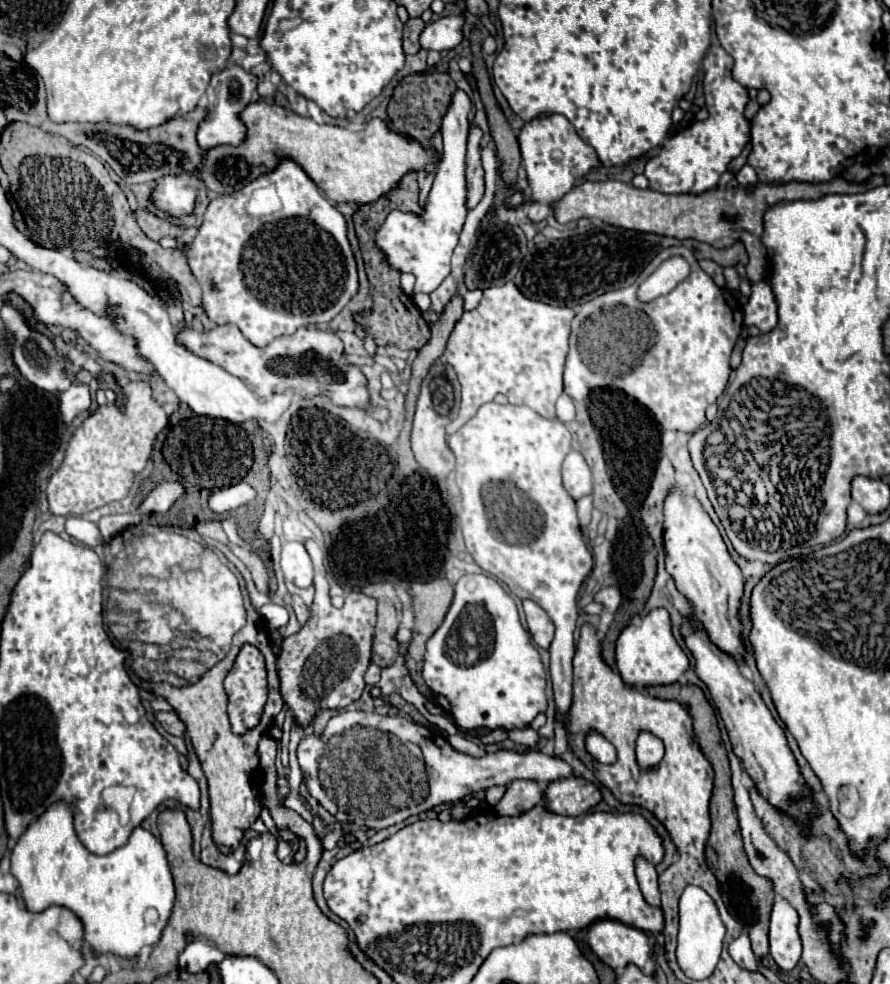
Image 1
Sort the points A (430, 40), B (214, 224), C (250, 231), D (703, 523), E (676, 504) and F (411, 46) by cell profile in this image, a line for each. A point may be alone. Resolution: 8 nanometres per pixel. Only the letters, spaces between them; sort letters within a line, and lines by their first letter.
A
B C
D E
F

